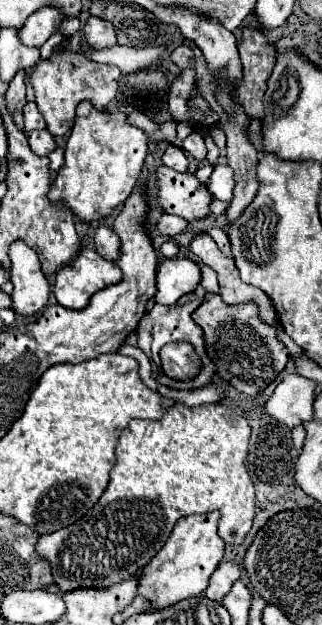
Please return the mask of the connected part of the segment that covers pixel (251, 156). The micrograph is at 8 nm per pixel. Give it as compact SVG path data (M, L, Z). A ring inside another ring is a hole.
M236 107L234 115L226 119L222 129L226 131L226 159L228 165L234 169L234 197L226 209L228 223L236 223L238 217L244 213L244 209L254 201L258 191L258 179L256 179L256 165L258 165L258 151L252 147L252 143L246 137L248 119L246 113L242 113L240 107Z

